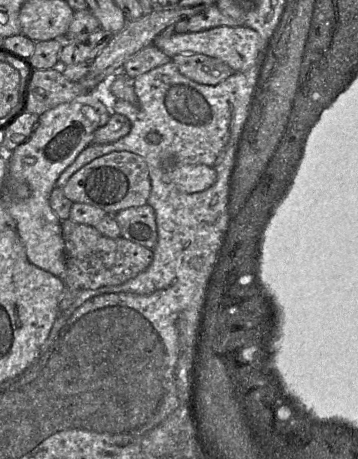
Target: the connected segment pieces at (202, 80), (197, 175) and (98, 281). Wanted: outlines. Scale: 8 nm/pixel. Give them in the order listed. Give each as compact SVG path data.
M180 54L171 61L184 76L200 84L216 85L234 74L226 63L203 54Z
M206 165L166 166L163 179L184 193L197 193L208 189L215 181L214 169Z
M69 219L61 222L61 228L66 255L63 281L70 290L81 291L123 284L146 270L153 261L152 249L122 237L105 237L93 226Z

